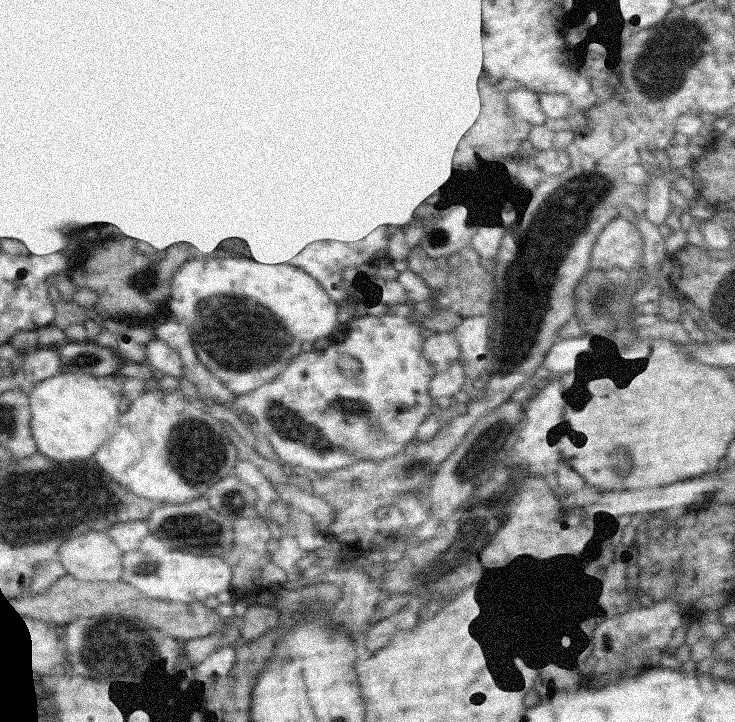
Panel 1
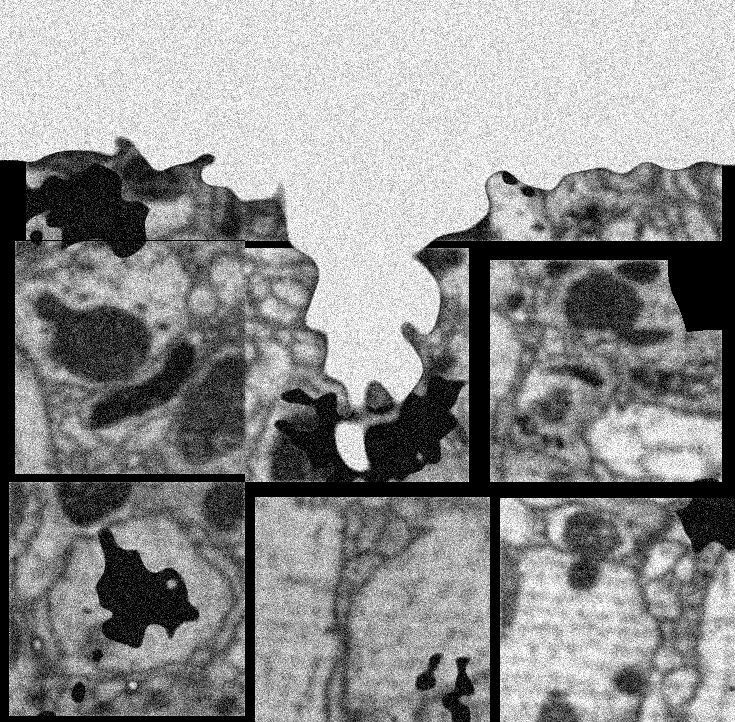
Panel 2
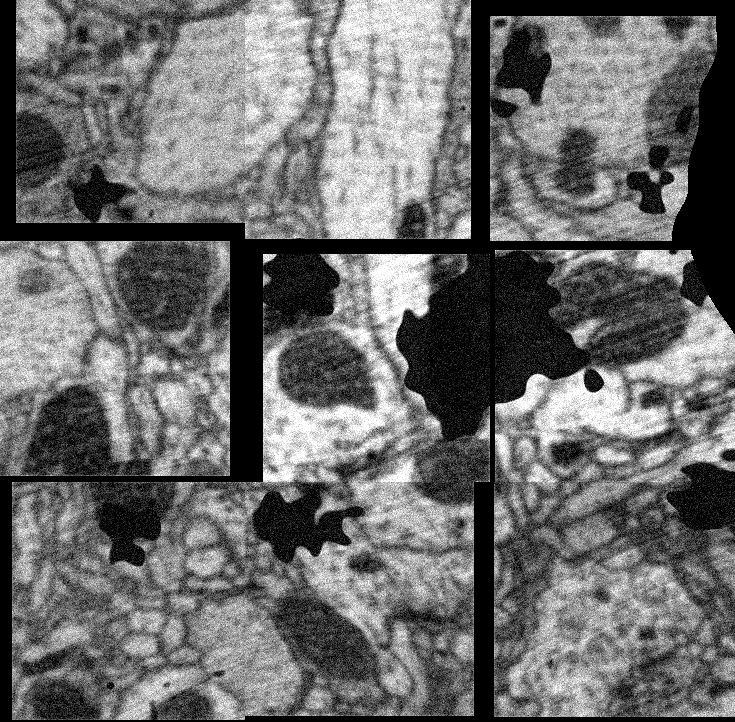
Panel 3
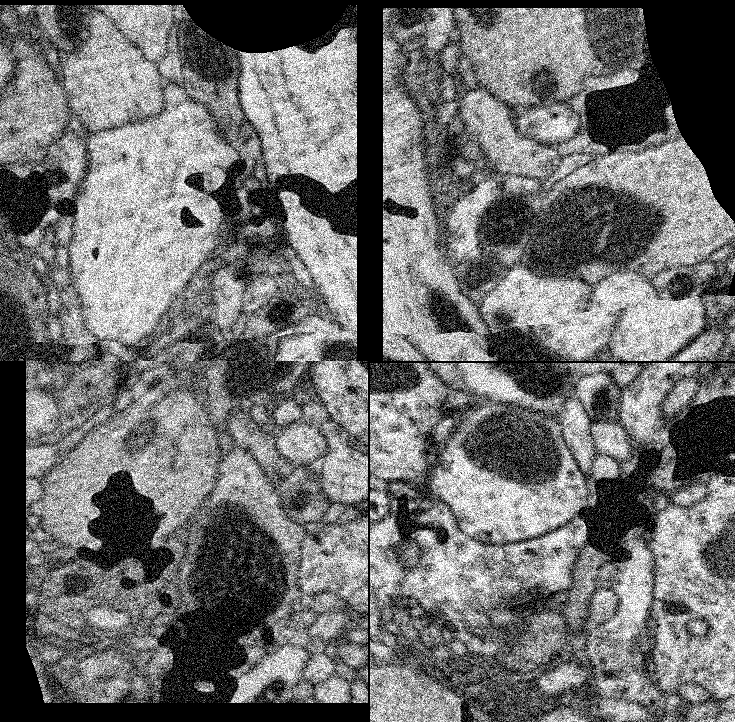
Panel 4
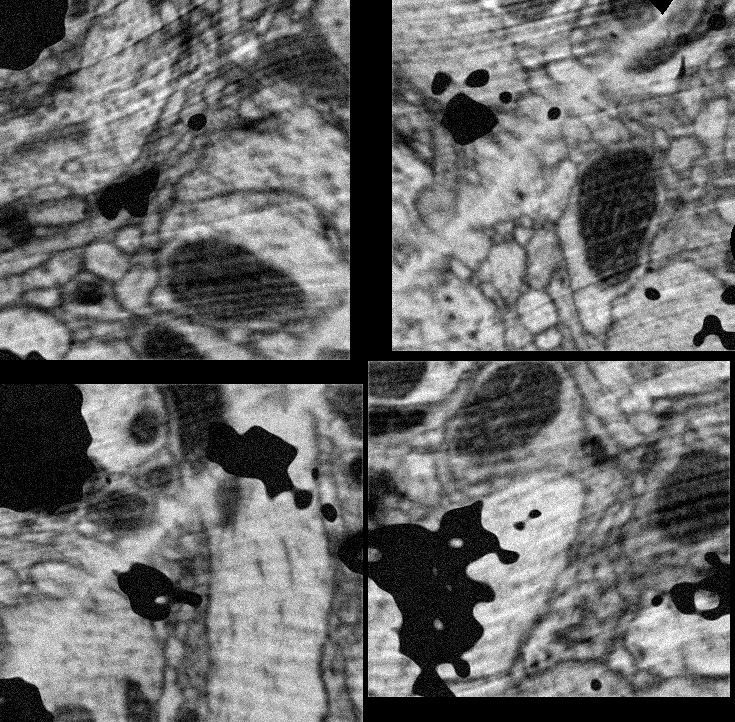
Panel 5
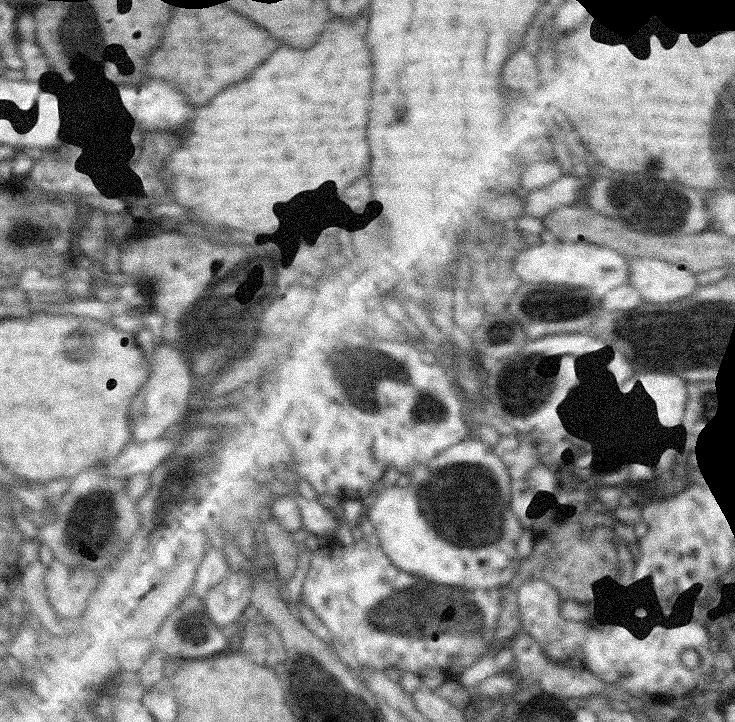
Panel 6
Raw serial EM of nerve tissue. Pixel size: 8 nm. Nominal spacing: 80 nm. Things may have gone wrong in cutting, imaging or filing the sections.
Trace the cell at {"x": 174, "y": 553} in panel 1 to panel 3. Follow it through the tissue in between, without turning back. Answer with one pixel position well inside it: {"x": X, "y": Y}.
{"x": 499, "y": 232}

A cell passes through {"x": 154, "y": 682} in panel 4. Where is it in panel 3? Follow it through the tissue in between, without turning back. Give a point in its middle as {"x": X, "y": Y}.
{"x": 72, "y": 513}

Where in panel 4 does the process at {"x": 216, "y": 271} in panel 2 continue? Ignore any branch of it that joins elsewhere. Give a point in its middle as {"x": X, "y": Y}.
{"x": 300, "y": 444}

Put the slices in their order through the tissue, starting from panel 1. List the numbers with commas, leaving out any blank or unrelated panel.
1, 6, 2, 3, 5, 4

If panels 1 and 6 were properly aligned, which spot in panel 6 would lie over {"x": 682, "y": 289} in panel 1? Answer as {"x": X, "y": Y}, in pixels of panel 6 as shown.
{"x": 8, "y": 527}

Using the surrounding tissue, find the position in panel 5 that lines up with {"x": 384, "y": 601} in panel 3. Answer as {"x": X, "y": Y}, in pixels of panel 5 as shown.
{"x": 261, "y": 127}

